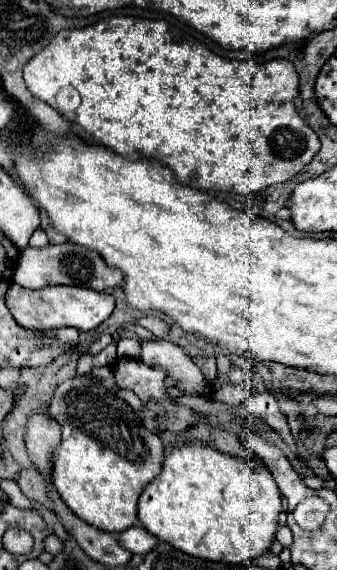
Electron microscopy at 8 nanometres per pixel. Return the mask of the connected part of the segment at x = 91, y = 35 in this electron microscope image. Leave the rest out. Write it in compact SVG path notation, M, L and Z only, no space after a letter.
M110 16L110 18L96 22L96 26L62 30L60 34L56 34L56 38L40 54L36 54L24 66L24 82L36 98L50 104L68 121L76 122L78 126L82 126L102 146L114 150L116 154L122 154L128 160L136 160L140 154L144 158L152 158L156 162L164 162L164 166L172 170L176 182L180 182L184 186L192 186L196 190L218 190L218 192L234 192L244 197L250 196L272 186L272 184L286 182L286 180L294 178L306 164L310 164L310 160L320 150L320 140L318 140L316 132L296 112L294 98L298 96L300 80L298 80L298 74L296 74L294 64L290 60L270 60L266 64L256 64L256 62L248 62L248 60L226 60L226 58L210 52L204 44L200 44L192 37L184 35L184 40L174 38L164 20Z

